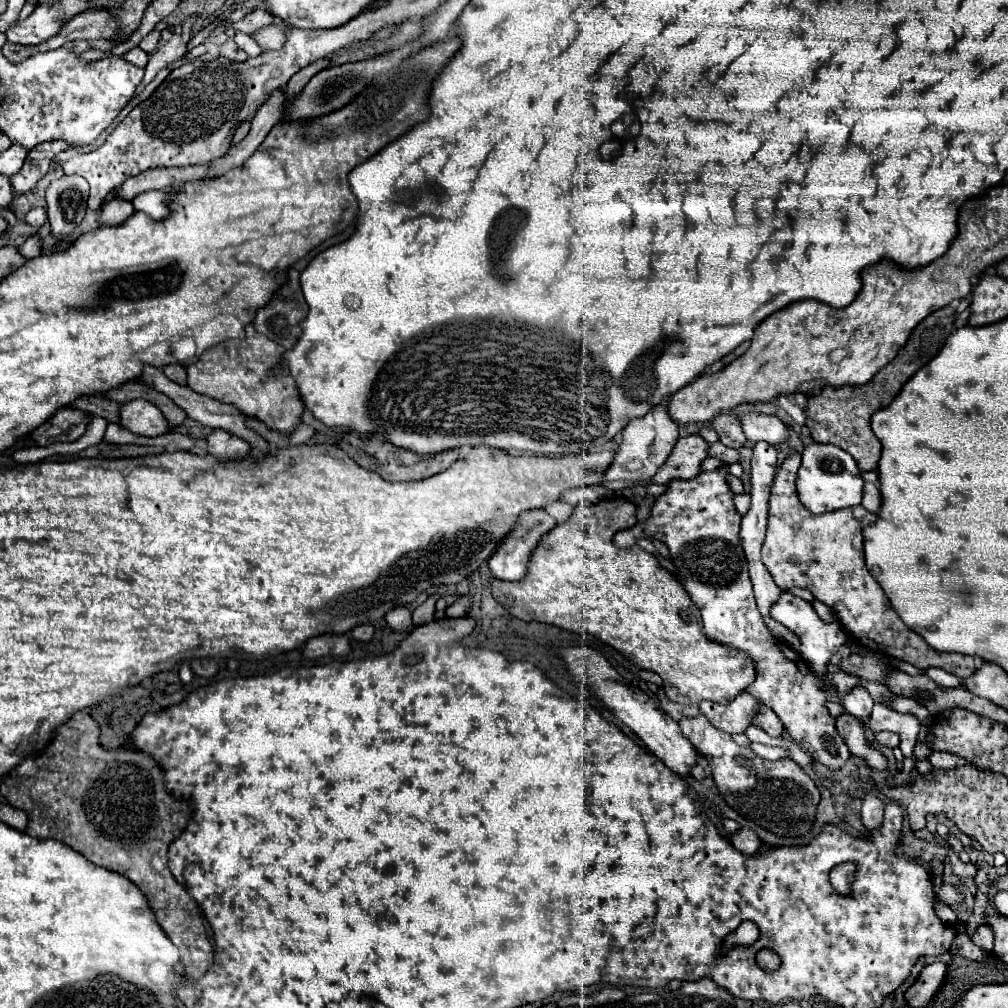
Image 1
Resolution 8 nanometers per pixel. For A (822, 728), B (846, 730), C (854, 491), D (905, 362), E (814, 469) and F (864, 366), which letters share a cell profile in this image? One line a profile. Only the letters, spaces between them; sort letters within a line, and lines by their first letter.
A
B
C E
D
F

